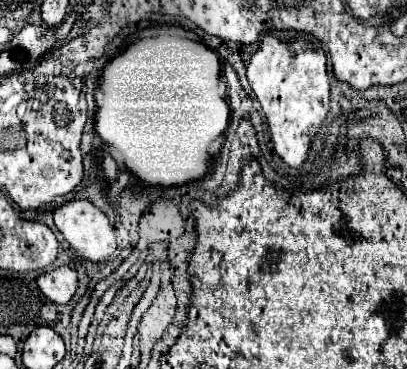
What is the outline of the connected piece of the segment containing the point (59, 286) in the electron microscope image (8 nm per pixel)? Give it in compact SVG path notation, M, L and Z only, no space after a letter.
M58 267L50 273L44 273L36 279L36 283L42 295L52 303L68 303L78 289L76 271L70 267Z

